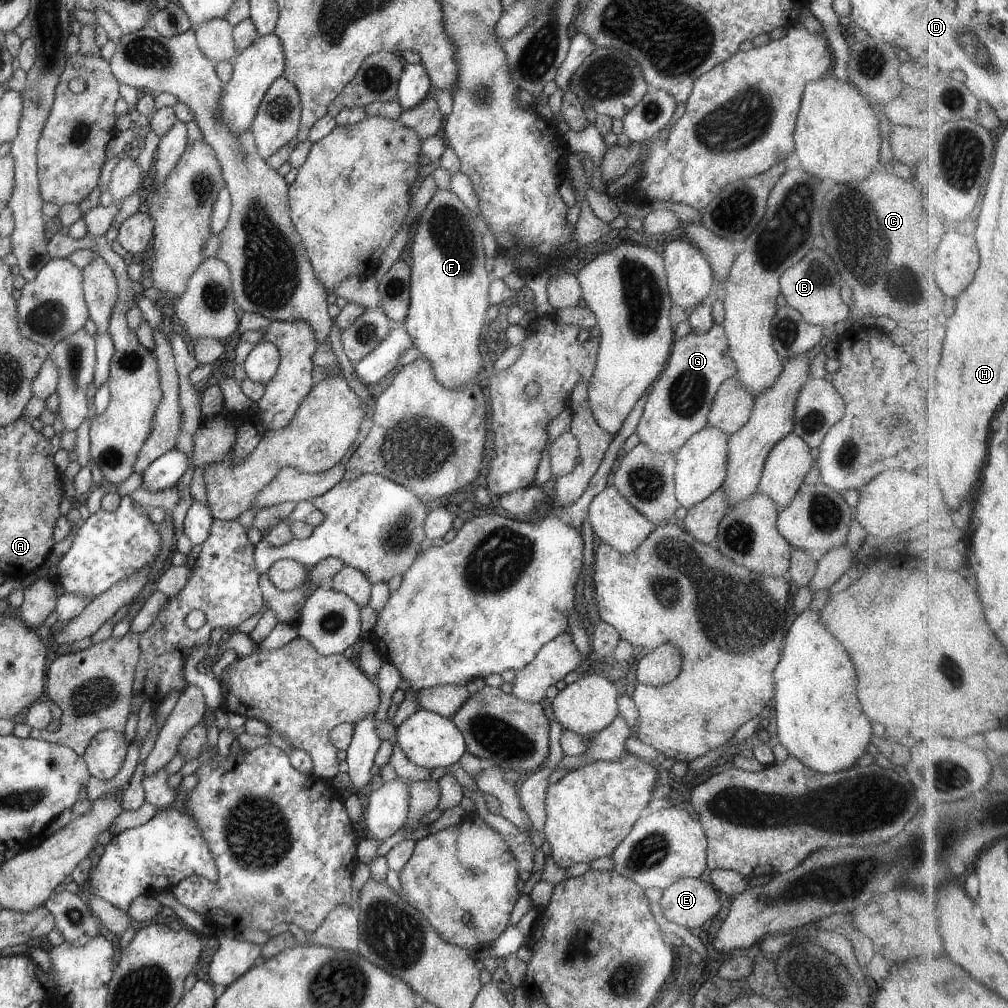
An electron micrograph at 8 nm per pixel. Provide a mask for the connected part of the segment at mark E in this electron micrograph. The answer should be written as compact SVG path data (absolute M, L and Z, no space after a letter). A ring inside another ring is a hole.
M693 877L672 882L658 900L665 920L685 928L701 927L719 910L720 894L711 884Z

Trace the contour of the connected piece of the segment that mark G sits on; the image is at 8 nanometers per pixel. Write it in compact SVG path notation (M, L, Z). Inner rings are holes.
M715 323L701 334L689 331L672 342L664 367L646 398L634 433L653 452L675 453L687 438L707 426L707 413L717 387L735 373L736 368L728 353L727 339L720 324Z

